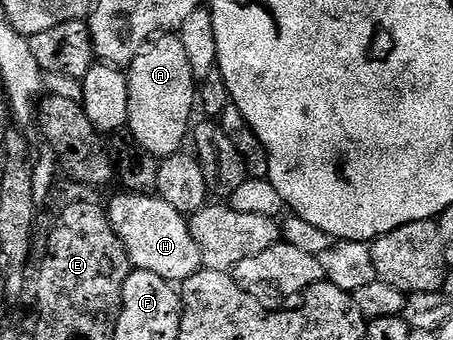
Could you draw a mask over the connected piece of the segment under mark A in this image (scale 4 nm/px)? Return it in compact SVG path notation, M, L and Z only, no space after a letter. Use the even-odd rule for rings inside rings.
M155 37L142 53L131 60L126 79L131 139L159 160L179 153L185 142L187 145L195 121L196 99L200 94L200 82L194 77L181 37Z

